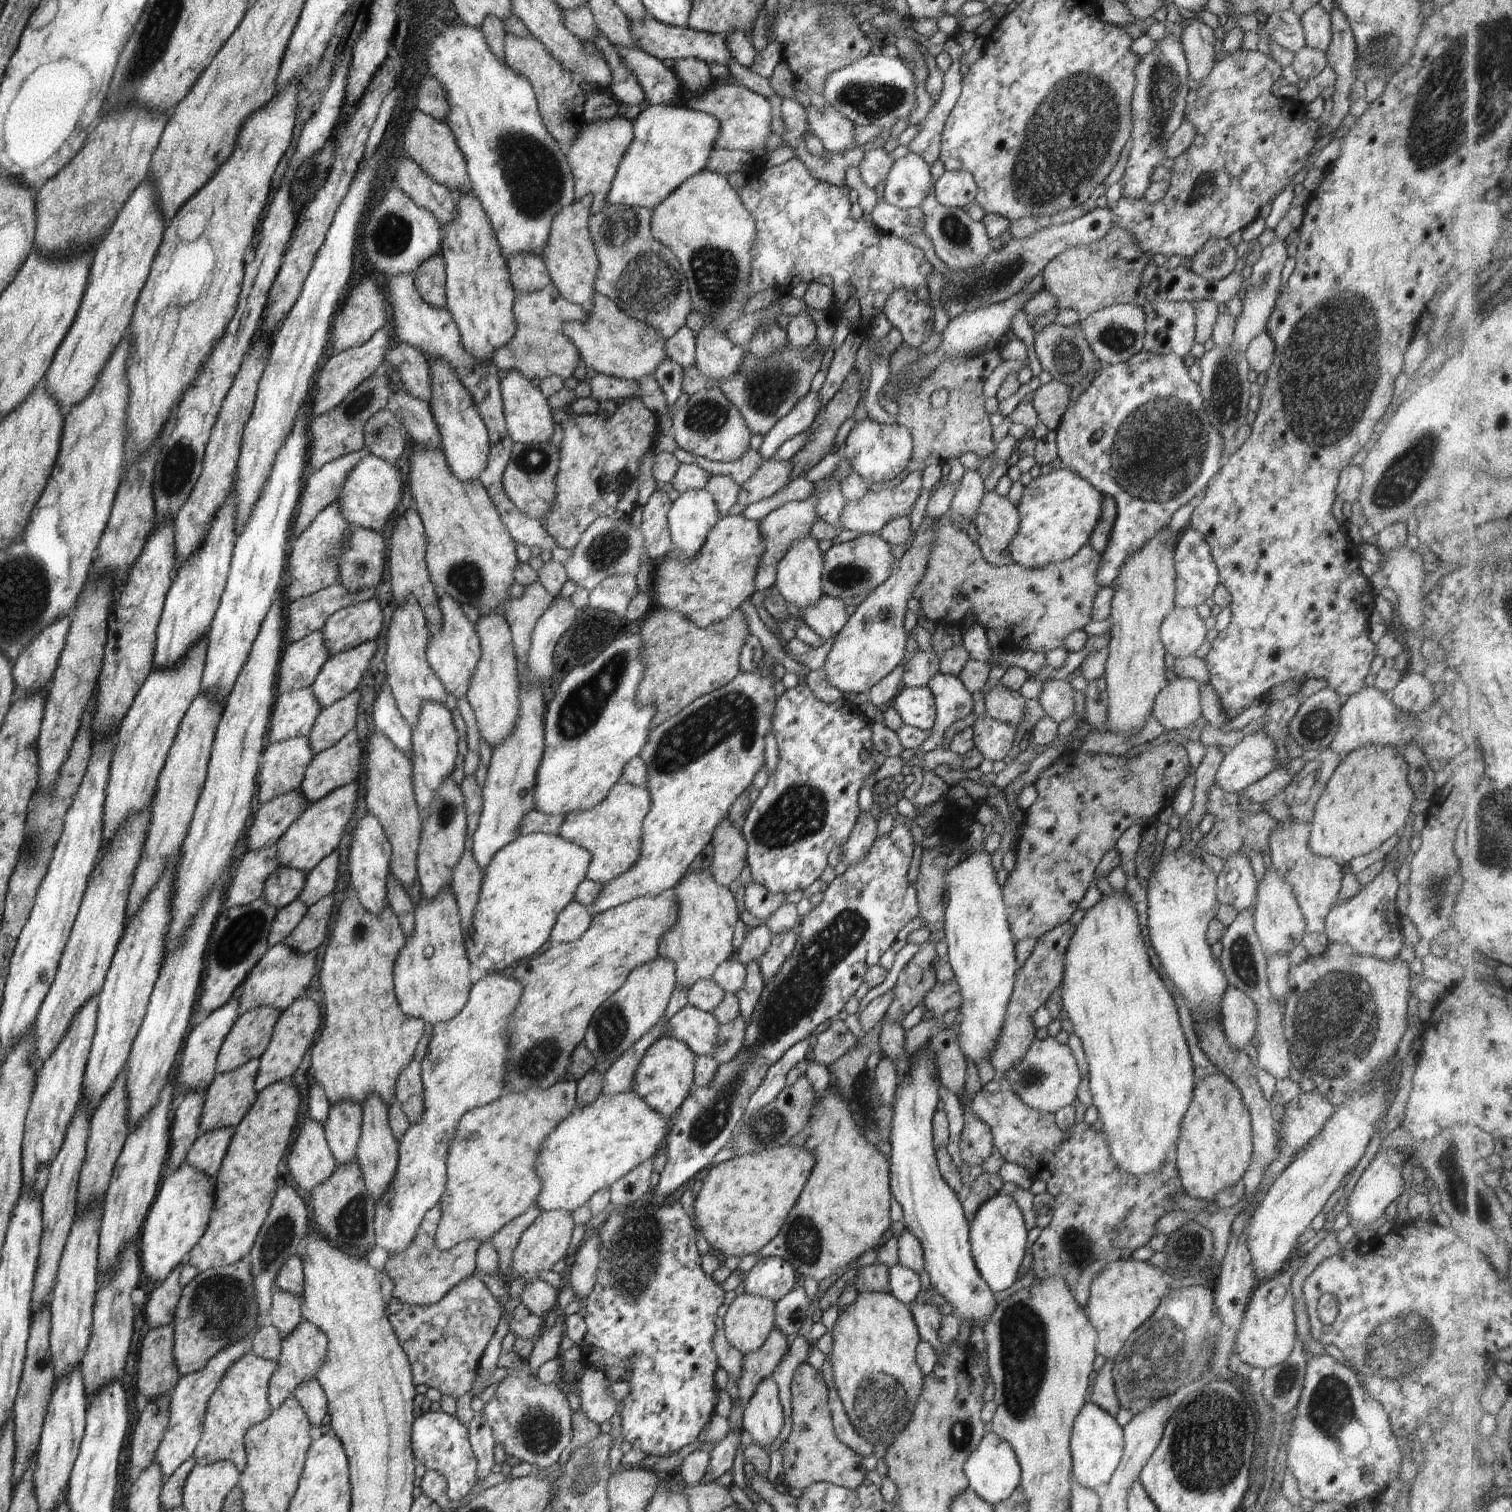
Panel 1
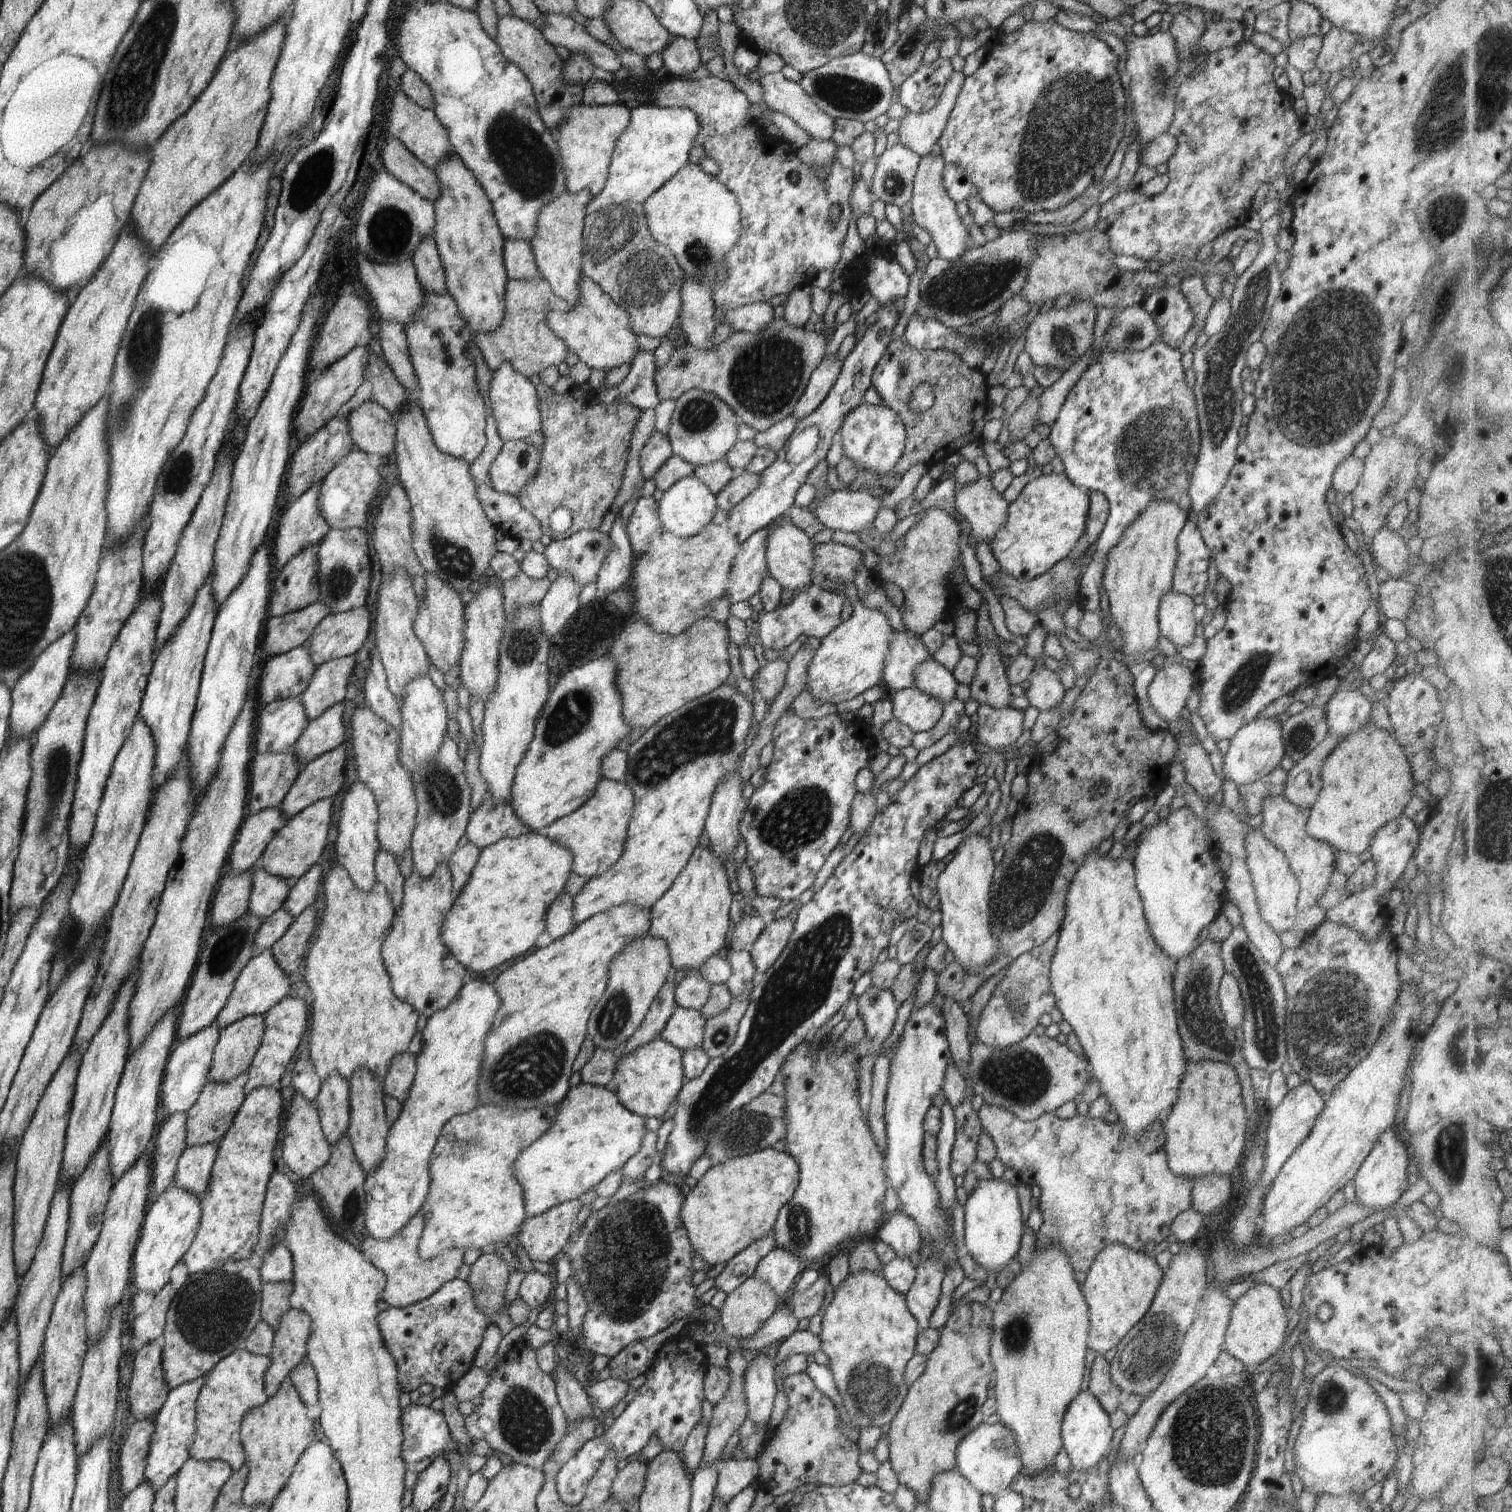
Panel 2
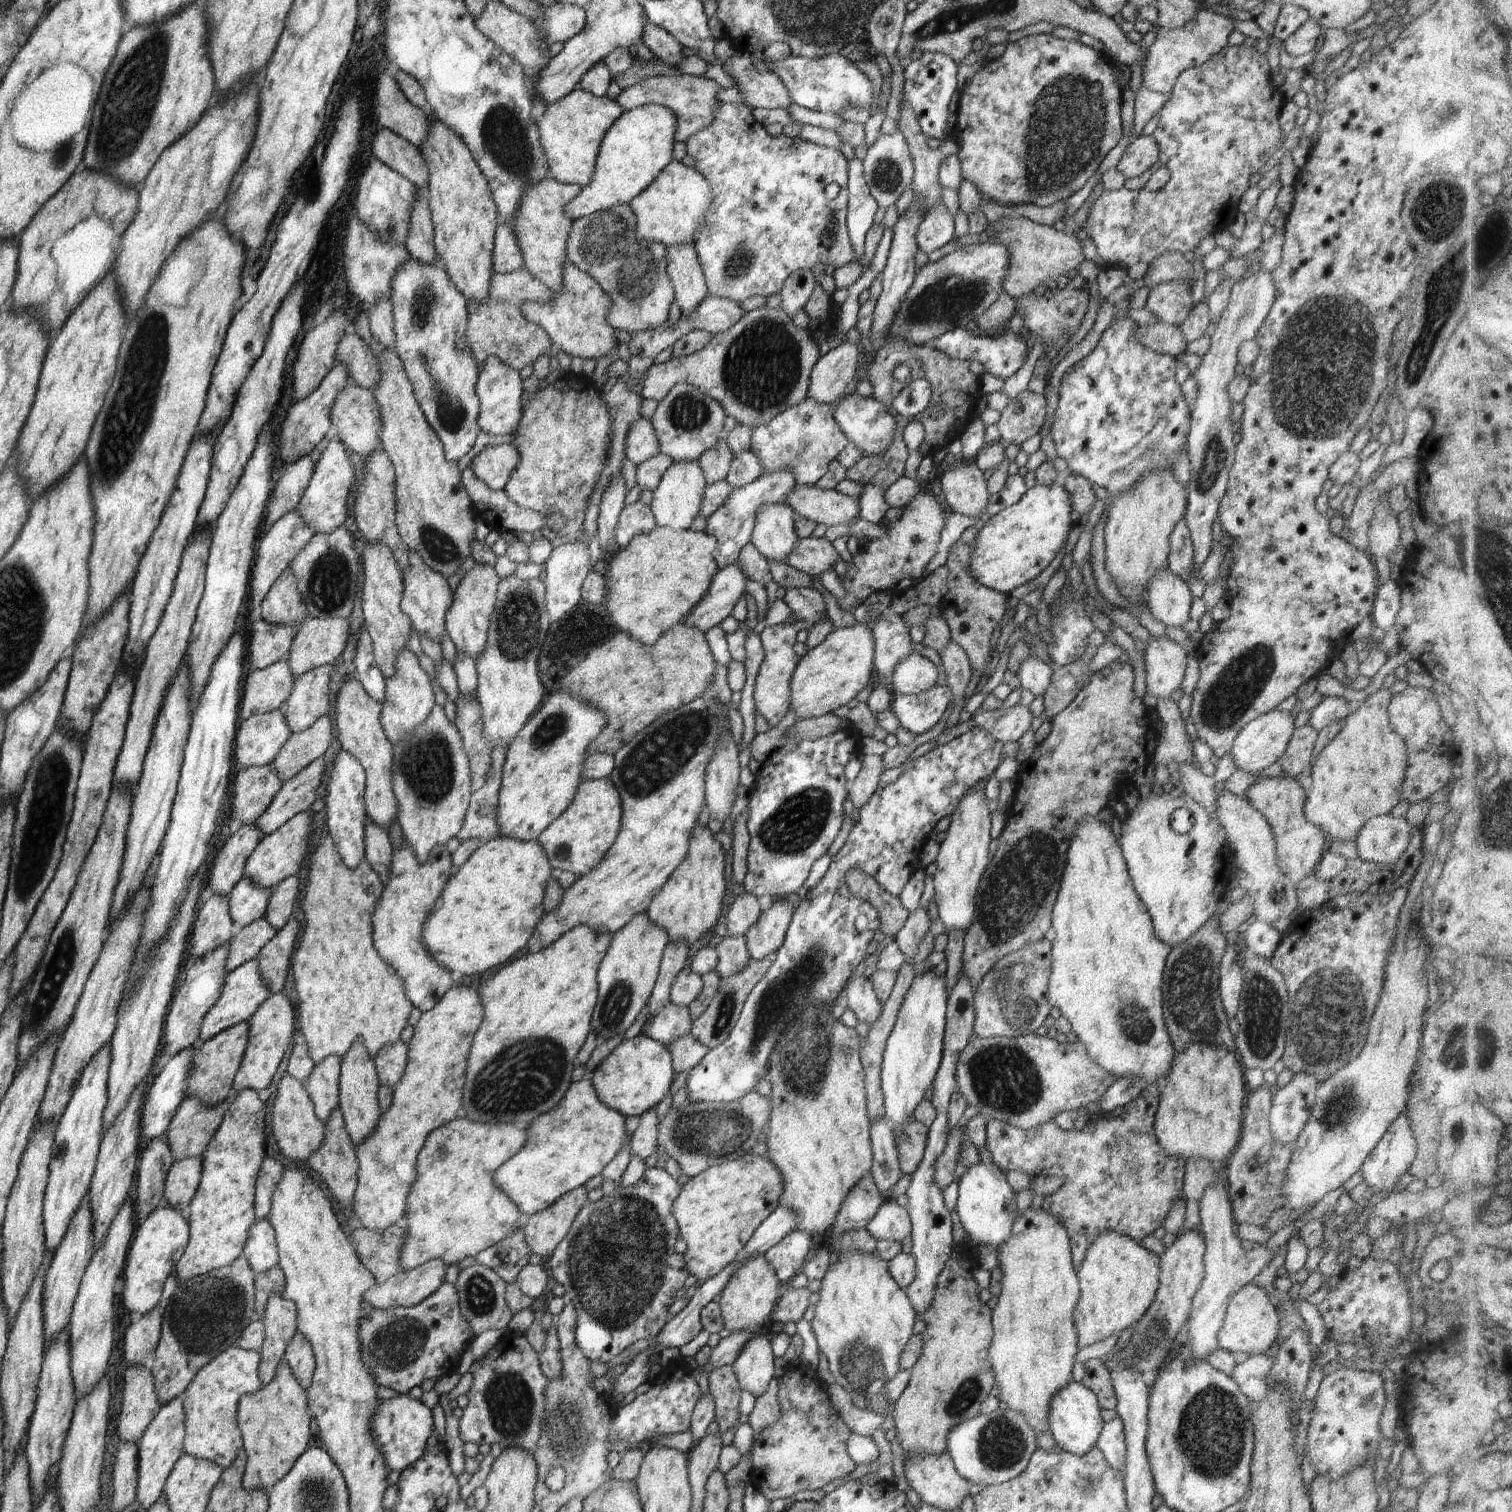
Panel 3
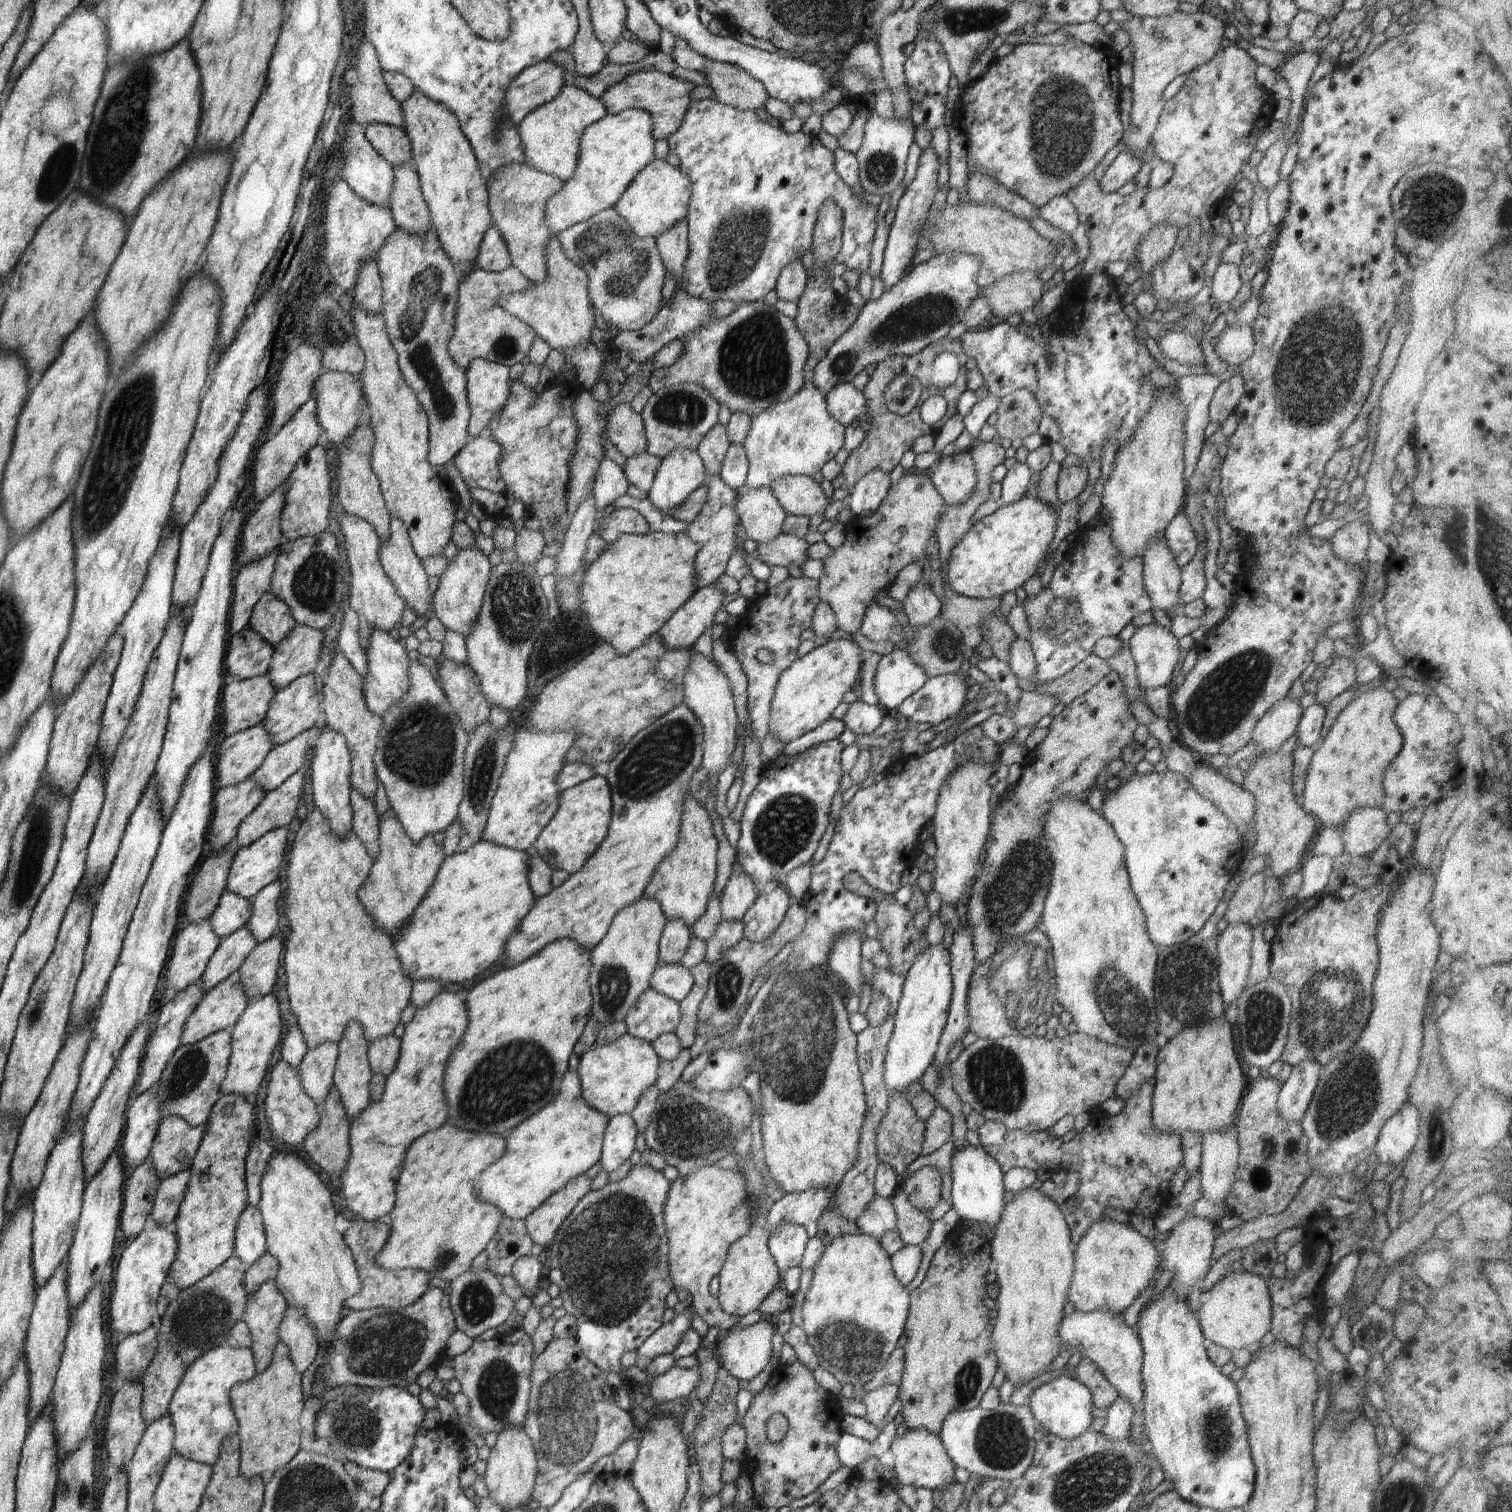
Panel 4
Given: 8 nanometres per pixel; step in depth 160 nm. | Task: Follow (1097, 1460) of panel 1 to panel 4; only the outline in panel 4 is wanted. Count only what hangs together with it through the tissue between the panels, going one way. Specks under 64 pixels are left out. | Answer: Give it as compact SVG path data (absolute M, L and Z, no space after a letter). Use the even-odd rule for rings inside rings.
M1069 1374L1059 1375L1034 1389L1026 1403L1039 1427L1043 1427L1047 1434L1061 1439L1070 1440L1081 1435L1094 1419L1092 1416L1093 1398L1088 1387L1078 1379L1071 1378Z

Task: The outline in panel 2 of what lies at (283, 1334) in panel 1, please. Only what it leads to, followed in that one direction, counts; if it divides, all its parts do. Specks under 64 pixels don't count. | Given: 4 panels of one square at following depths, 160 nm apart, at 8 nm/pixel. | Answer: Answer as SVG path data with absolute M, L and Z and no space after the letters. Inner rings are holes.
M262 1282L261 1320L274 1332L279 1330L279 1318L291 1308L290 1295L294 1292L294 1282Z

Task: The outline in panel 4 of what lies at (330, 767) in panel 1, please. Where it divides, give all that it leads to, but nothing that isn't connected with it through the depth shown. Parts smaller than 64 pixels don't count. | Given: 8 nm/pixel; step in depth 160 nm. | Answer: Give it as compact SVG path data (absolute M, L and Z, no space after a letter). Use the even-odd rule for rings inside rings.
M299 770L286 782L266 792L258 806L238 825L234 842L240 847L250 846L267 832L288 827L302 796L303 780L303 772Z

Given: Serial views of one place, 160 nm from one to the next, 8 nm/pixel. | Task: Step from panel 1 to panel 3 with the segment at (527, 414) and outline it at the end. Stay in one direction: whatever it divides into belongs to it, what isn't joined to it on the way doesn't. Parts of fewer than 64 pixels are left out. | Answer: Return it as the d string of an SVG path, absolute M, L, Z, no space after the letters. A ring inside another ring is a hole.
M489 356L479 371L475 393L479 400L478 426L485 433L494 436L512 434L522 416L521 396L523 380L517 370L504 364L499 358Z

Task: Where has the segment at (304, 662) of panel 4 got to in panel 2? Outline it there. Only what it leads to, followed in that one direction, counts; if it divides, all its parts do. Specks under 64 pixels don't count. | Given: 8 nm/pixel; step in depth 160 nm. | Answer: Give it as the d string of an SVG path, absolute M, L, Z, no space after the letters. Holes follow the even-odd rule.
M366 606L326 615L307 642L311 661L320 666L332 659L354 656L362 648L370 630Z

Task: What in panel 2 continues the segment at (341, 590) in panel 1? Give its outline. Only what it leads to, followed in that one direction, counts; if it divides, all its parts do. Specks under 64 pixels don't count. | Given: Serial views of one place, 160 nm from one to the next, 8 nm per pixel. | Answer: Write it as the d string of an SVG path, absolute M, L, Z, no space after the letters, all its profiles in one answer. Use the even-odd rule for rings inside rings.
M316 602L301 611L270 617L266 622L264 642L260 645L262 654L276 656L306 645L313 630L328 614L329 608Z

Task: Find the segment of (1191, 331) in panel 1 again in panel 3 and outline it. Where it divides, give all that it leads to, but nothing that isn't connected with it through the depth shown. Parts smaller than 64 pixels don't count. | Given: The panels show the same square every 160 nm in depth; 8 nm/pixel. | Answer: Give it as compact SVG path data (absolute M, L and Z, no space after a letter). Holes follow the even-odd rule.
M1168 281L1151 288L1146 308L1162 323L1180 326L1193 308L1192 289L1188 281Z

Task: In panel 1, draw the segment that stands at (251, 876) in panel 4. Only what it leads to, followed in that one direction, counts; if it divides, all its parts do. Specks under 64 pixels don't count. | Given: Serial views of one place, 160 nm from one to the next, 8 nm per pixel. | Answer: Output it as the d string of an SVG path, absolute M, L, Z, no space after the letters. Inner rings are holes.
M358 782L350 783L336 789L318 802L309 803L308 808L295 820L290 828L278 839L275 844L276 860L279 866L308 873L323 858L326 858L340 842L346 824L350 822L354 808L357 806Z

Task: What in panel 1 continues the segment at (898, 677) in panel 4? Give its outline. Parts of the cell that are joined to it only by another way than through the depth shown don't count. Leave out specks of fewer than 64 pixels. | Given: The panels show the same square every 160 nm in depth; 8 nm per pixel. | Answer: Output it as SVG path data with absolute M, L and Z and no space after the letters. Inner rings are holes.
M938 671L927 684L935 696L937 717L929 737L917 749L904 749L898 757L904 762L913 761L916 753L924 755L930 750L942 746L946 728L960 717L973 711L973 701L962 681L955 676L945 675Z

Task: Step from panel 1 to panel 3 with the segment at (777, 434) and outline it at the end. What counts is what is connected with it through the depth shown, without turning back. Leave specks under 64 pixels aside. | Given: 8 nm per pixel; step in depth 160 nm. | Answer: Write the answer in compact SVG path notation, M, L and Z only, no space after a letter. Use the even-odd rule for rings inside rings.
M846 341L822 355L809 376L807 396L833 406L845 394L845 388L857 374L862 353L860 343Z

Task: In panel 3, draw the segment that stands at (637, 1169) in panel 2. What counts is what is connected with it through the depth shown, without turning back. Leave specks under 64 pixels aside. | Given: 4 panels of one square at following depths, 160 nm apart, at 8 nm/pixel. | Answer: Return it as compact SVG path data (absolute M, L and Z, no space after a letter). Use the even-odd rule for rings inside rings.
M648 1109L639 1114L639 1124L630 1137L632 1156L640 1156L646 1160L653 1152L657 1152L657 1124L660 1120L655 1109Z

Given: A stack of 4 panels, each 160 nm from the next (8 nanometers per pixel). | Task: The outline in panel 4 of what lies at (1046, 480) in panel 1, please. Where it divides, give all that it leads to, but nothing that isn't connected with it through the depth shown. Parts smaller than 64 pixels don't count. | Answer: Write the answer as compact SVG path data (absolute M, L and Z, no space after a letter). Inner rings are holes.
M1026 498L1004 505L1000 504L995 513L986 515L972 525L972 528L951 550L945 568L945 580L952 592L972 599L1000 599L1008 592L1014 593L1024 582L1036 574L1038 564L1044 560L1056 530L1057 514L1052 507L1044 505L1038 498Z

